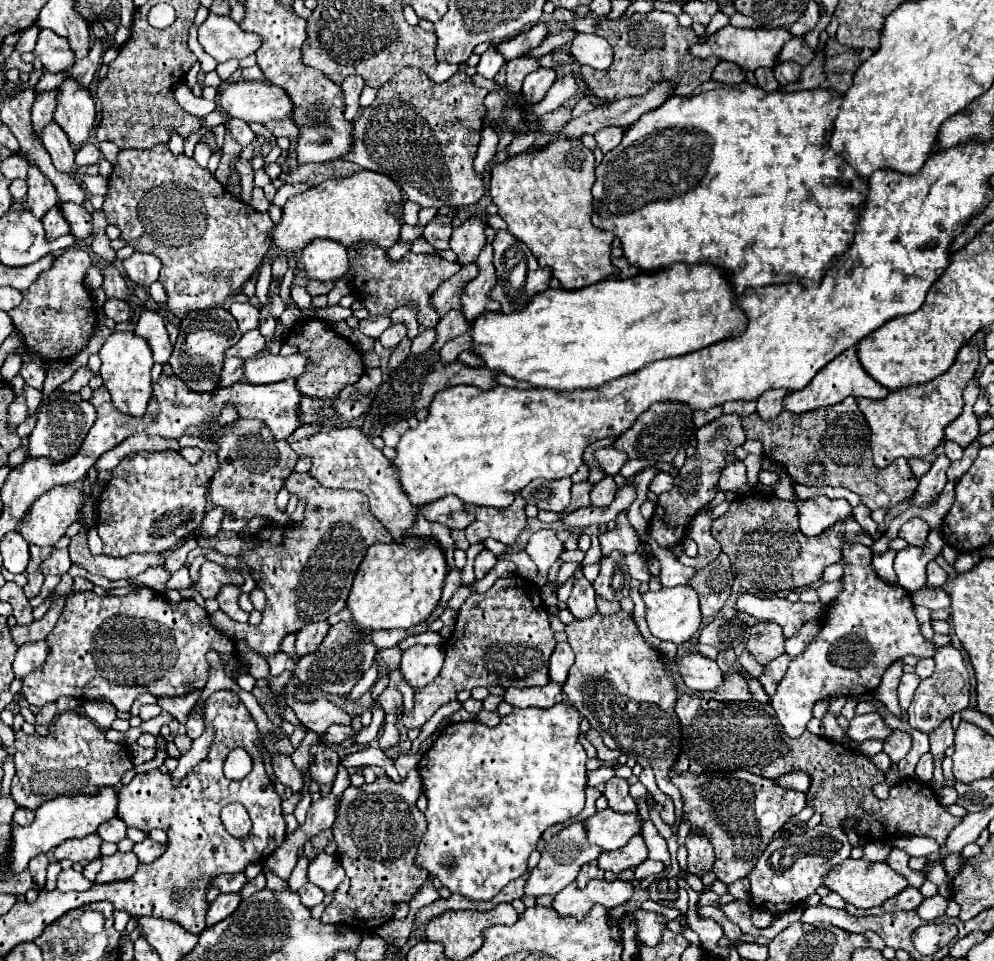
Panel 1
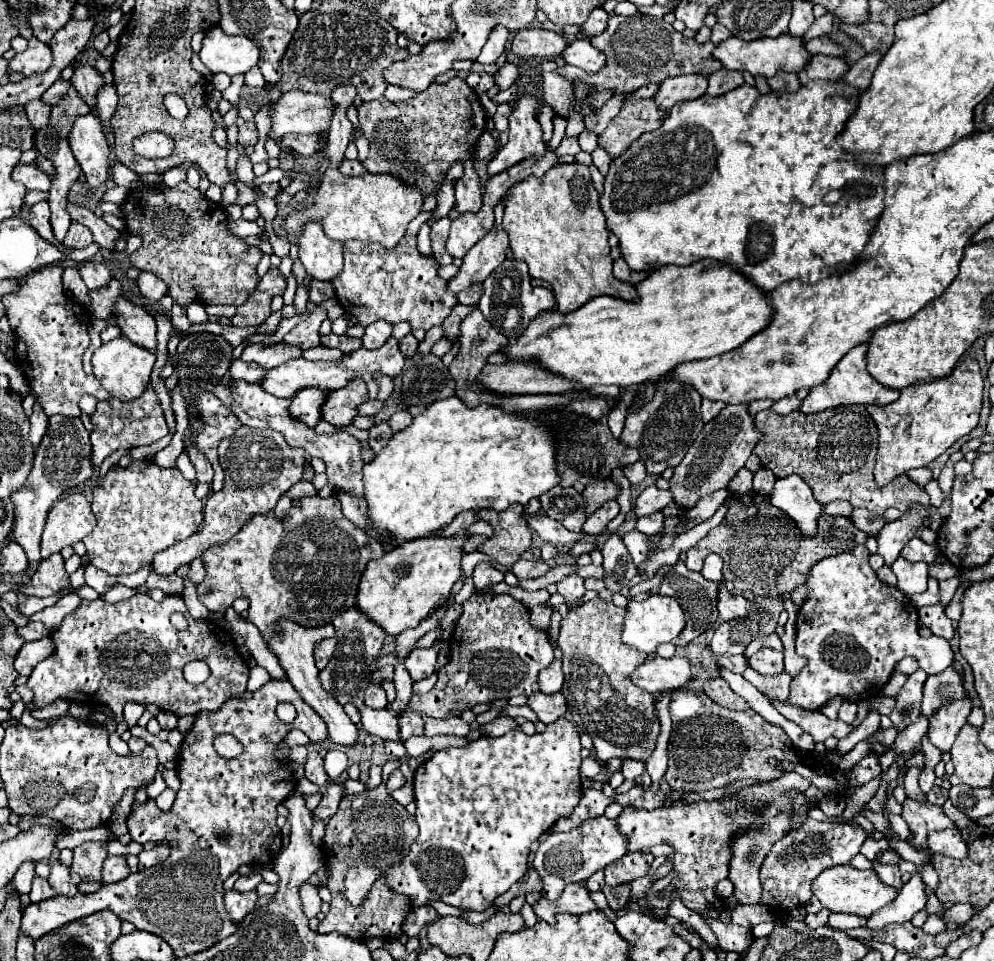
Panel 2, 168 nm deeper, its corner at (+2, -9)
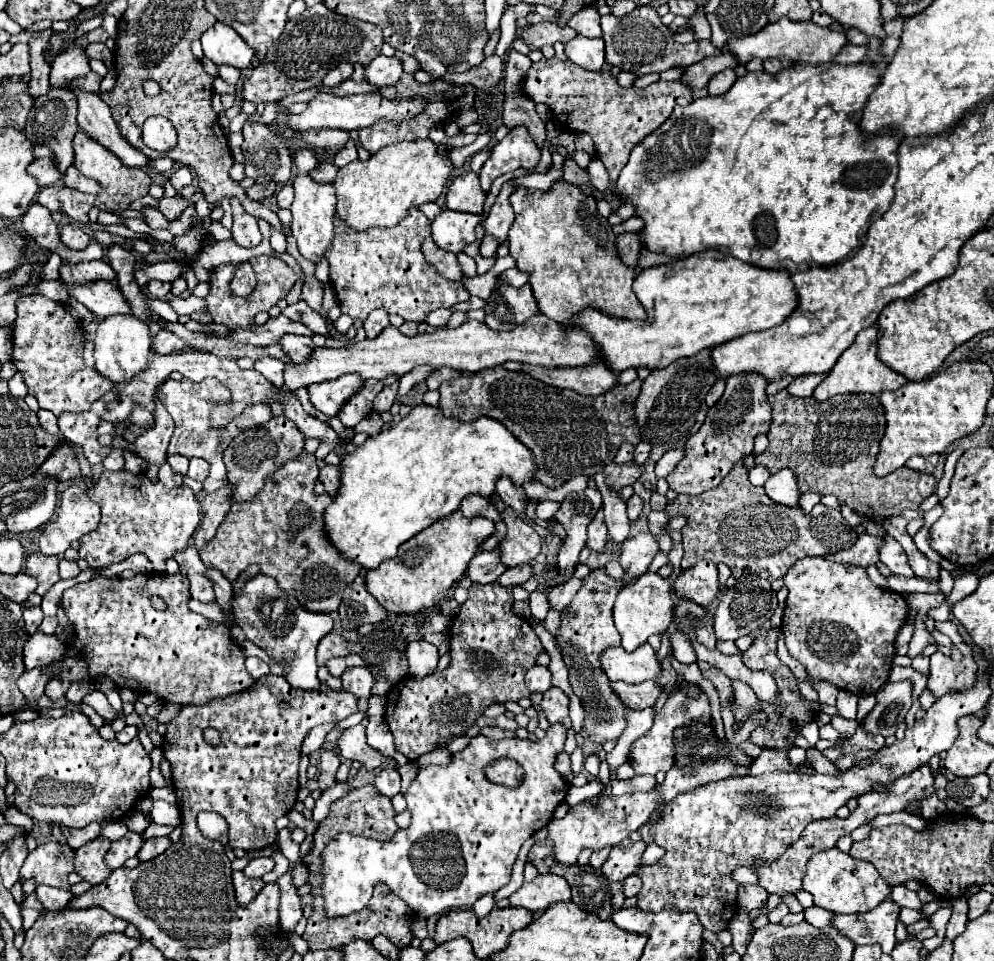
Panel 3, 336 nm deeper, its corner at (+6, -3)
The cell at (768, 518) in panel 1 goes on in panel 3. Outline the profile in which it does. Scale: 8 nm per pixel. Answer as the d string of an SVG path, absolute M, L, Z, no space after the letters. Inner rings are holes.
M738 462L738 466L734 466L734 470L730 470L730 474L726 474L726 478L716 488L698 496L676 496L676 500L670 502L666 510L670 516L686 514L686 518L690 518L690 526L682 530L682 540L684 540L682 568L690 568L700 560L712 560L714 564L724 562L732 570L734 578L756 574L772 582L784 578L798 558L836 554L838 550L852 546L858 538L856 530L844 522L840 510L816 504L810 514L804 514L802 510L792 510L788 506L772 502L762 488L756 488L748 482L748 470L742 466L742 462Z

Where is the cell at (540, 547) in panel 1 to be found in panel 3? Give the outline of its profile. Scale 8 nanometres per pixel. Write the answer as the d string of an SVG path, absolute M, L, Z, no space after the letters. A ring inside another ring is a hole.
M520 564L516 568L506 568L506 572L498 578L498 582L502 586L516 586L516 584L524 584L530 578L532 578L532 566Z

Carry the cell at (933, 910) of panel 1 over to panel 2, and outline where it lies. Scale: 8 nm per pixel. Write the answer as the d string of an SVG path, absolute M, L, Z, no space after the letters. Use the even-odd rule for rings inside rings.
M956 904L956 906L952 906L952 908L948 908L946 910L946 916L944 916L944 922L948 924L948 922L954 922L954 924L958 924L958 926L962 926L962 924L966 924L972 916L976 916L978 912L974 910L974 906L972 904Z

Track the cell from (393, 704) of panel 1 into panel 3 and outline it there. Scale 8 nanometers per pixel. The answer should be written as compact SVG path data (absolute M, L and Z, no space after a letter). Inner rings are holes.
M346 668L344 674L340 676L344 690L352 692L356 698L370 698L372 696L372 686L374 678L368 668Z

